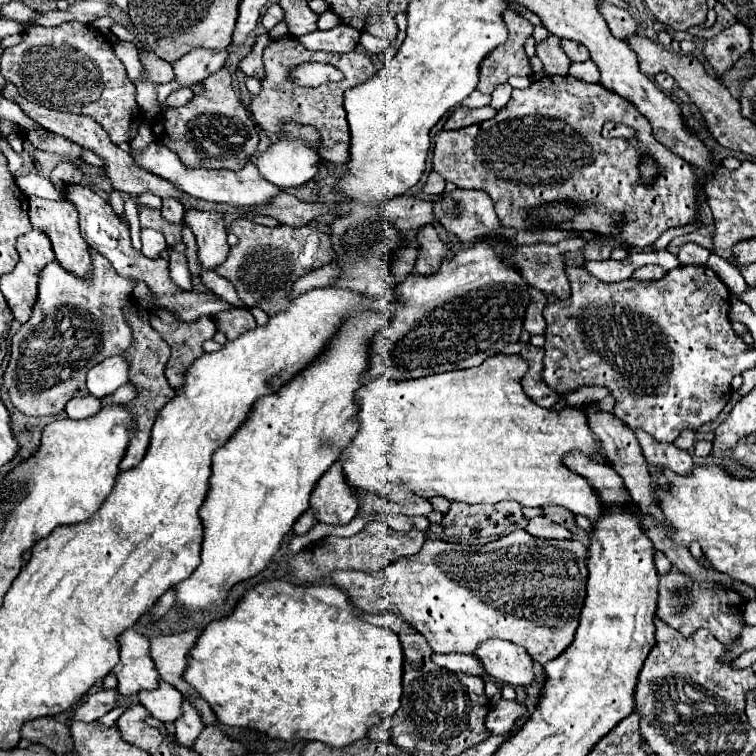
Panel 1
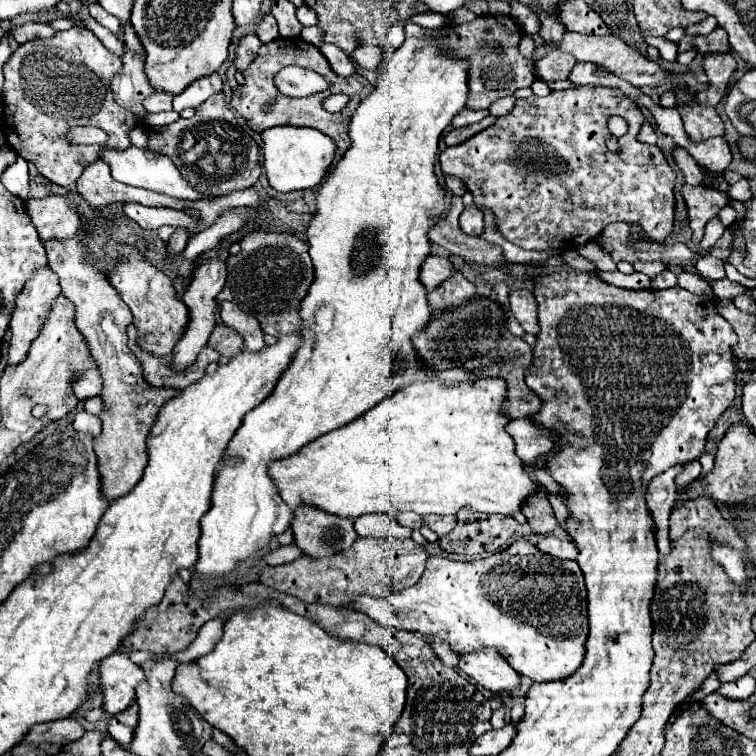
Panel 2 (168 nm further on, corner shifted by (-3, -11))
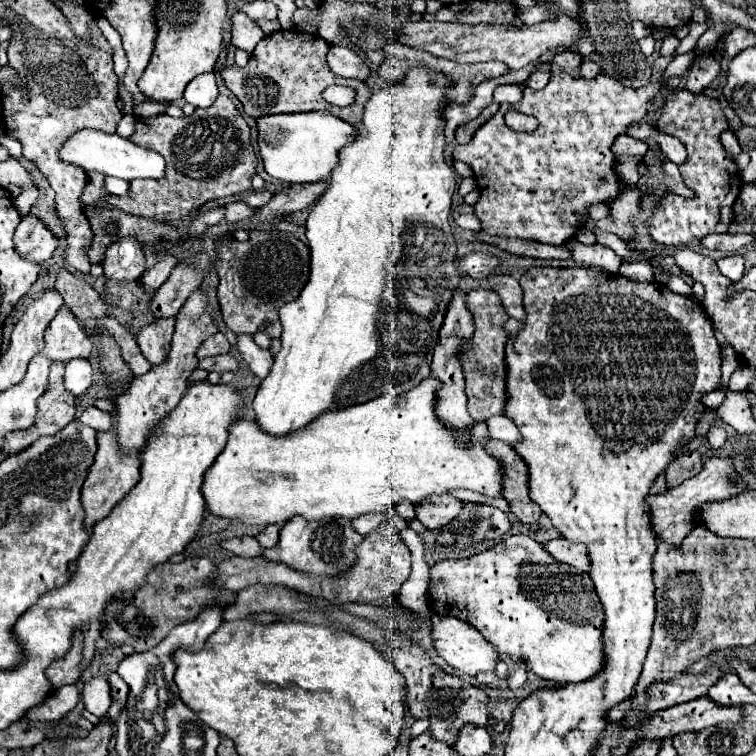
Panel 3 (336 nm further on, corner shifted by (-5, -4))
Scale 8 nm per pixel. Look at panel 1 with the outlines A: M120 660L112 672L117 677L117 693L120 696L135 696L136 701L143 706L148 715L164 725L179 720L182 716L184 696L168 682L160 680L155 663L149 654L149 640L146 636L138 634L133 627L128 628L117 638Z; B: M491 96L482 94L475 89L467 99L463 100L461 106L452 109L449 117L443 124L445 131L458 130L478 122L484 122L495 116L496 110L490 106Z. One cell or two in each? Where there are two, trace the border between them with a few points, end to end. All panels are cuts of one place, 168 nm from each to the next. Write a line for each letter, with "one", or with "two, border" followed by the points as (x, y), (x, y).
A: two, border (160, 680), (152, 689), (140, 689), (134, 695)
B: two, border (462, 105), (467, 107), (489, 105)

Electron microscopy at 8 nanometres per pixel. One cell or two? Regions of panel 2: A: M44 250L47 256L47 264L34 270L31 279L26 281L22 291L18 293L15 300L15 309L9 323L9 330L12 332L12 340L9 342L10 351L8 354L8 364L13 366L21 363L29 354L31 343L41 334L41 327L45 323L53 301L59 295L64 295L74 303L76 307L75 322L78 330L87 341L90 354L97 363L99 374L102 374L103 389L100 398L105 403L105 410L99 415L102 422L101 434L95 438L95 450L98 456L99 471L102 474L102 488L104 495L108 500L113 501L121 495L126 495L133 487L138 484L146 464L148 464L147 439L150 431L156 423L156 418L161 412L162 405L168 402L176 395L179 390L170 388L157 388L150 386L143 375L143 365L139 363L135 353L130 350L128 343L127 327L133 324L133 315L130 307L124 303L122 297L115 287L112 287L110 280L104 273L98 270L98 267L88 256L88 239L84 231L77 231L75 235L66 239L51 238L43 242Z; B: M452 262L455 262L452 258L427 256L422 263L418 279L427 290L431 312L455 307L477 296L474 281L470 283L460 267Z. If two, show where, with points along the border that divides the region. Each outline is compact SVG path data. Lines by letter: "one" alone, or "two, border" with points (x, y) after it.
A: two, border (47, 263), (48, 267), (58, 278), (61, 294)
B: two, border (454, 265), (450, 274), (443, 281), (434, 288), (427, 290)

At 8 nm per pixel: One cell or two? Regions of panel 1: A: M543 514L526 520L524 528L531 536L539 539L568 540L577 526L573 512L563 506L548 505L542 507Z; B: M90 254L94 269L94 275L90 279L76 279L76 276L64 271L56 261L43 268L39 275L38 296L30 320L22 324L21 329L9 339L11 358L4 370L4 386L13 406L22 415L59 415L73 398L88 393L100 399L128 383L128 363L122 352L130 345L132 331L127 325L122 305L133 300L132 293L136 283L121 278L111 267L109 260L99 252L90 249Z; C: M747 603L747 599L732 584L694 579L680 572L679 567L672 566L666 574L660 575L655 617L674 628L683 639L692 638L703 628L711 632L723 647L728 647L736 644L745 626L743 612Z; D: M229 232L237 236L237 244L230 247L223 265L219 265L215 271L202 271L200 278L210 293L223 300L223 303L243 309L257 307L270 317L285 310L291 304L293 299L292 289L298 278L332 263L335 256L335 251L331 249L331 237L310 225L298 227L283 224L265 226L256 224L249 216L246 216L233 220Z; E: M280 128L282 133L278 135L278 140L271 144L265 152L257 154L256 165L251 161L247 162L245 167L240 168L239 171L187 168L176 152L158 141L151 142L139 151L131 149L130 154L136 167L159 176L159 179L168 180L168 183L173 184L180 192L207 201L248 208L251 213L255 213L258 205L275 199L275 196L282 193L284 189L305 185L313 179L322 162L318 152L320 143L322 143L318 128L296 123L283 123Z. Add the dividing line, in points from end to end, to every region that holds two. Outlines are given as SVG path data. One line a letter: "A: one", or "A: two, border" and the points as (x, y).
A: two, border (542, 515), (557, 523), (561, 523), (569, 531)
B: two, border (121, 355), (112, 355), (102, 359), (86, 374), (85, 384), (88, 392)
C: one
D: two, border (213, 271), (221, 275), (232, 285), (238, 297), (248, 308)
E: two, border (256, 165), (258, 171), (266, 179), (283, 189)

